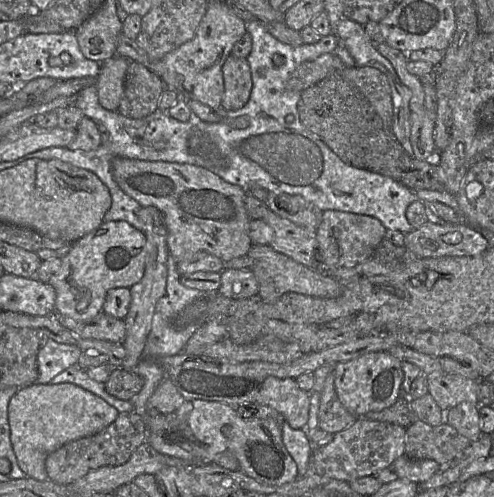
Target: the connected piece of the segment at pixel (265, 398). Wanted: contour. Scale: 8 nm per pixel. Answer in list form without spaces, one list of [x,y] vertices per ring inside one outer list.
[[[267,377],[261,385],[257,403],[281,413],[292,428],[306,430],[310,392],[302,390],[296,379]]]

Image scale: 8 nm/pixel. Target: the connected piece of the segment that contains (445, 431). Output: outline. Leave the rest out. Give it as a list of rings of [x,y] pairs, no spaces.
[[[416,419],[406,431],[405,456],[434,460],[441,465],[452,461],[471,443],[446,422],[431,426]]]

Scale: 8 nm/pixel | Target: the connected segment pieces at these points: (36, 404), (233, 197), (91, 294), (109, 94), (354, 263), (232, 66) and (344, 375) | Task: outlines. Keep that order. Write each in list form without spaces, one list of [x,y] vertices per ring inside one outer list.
[[[35,382],[19,388],[9,401],[8,420],[10,425],[10,440],[18,464],[27,476],[37,480],[47,480],[45,462],[48,455],[64,444],[99,433],[119,415],[119,411],[103,398],[73,383]]]
[[[116,157],[112,174],[119,187],[142,207],[156,207],[163,213],[169,252],[177,264],[200,252],[213,254],[226,263],[246,256],[253,247],[249,236],[252,220],[245,206],[249,193],[209,169]]]
[[[126,221],[103,222],[87,236],[72,244],[70,252],[62,258],[59,273],[50,280],[56,292],[55,313],[78,321],[90,320],[103,311],[106,294],[110,289],[127,287],[139,283],[144,276],[147,259],[145,234]]]
[[[116,55],[101,64],[96,87],[100,104],[110,111],[117,111],[119,107],[129,62],[126,58]]]
[[[339,210],[323,211],[322,221],[316,231],[318,260],[322,268],[361,267],[374,258],[380,242],[385,238],[385,226],[375,217]]]
[[[229,55],[222,67],[224,95],[221,103],[227,111],[244,107],[252,91],[252,77],[247,59]]]
[[[372,352],[336,364],[335,390],[340,402],[352,415],[364,417],[392,406],[400,396],[403,370],[399,359],[388,352]]]

